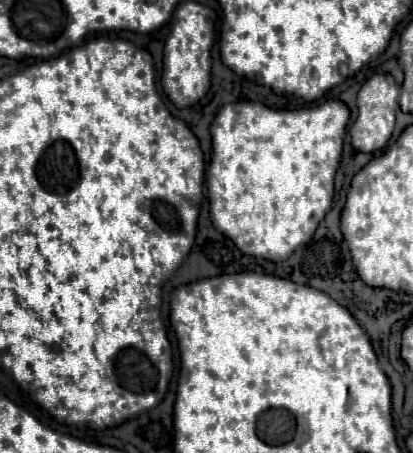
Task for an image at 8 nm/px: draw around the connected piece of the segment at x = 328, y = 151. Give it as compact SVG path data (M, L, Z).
M327 100L301 110L273 110L261 102L223 106L213 120L215 124L211 124L213 154L207 168L207 196L215 228L231 238L243 254L273 262L287 260L297 246L313 236L331 208L333 180L341 162L347 120L349 108L339 100Z

